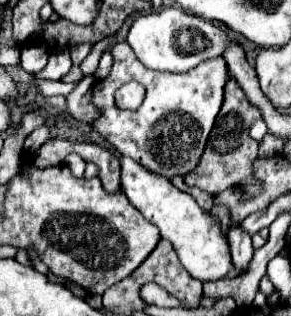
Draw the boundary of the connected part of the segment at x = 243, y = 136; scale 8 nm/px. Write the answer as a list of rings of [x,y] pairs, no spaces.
[[[231,78],[225,86],[225,102],[211,130],[211,136],[207,140],[207,148],[203,150],[199,166],[195,166],[187,176],[183,176],[185,184],[199,186],[201,190],[213,196],[231,186],[247,186],[249,192],[259,192],[257,182],[253,182],[253,162],[257,158],[259,144],[249,136],[249,126],[257,118],[261,118],[259,110],[251,106],[247,96],[243,96],[243,90],[239,88],[239,84]]]

